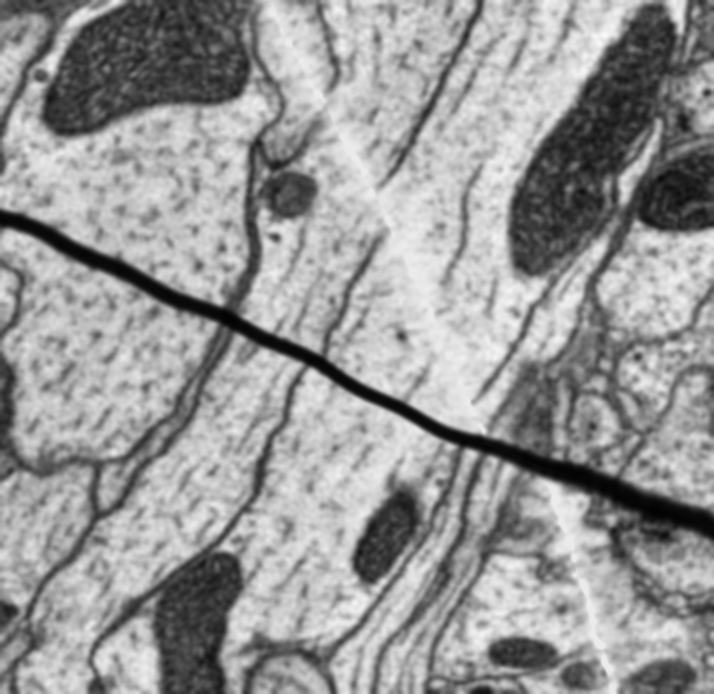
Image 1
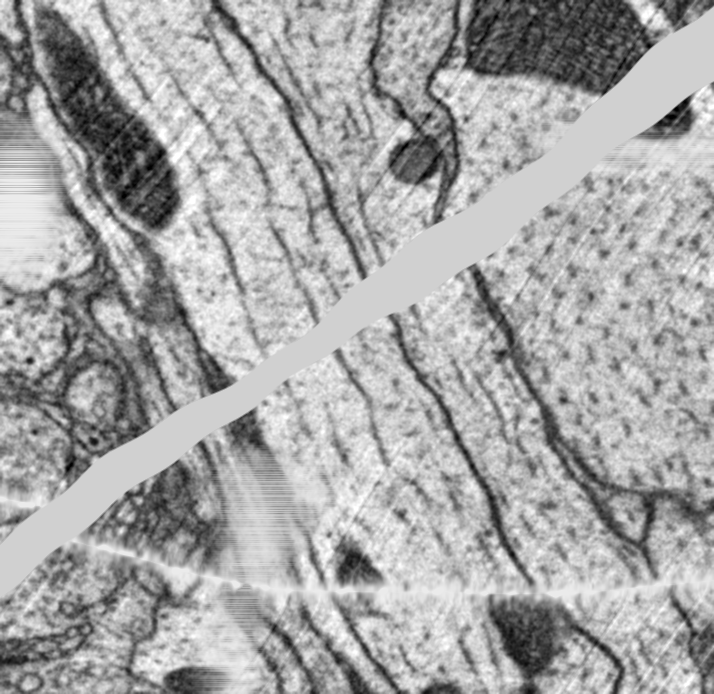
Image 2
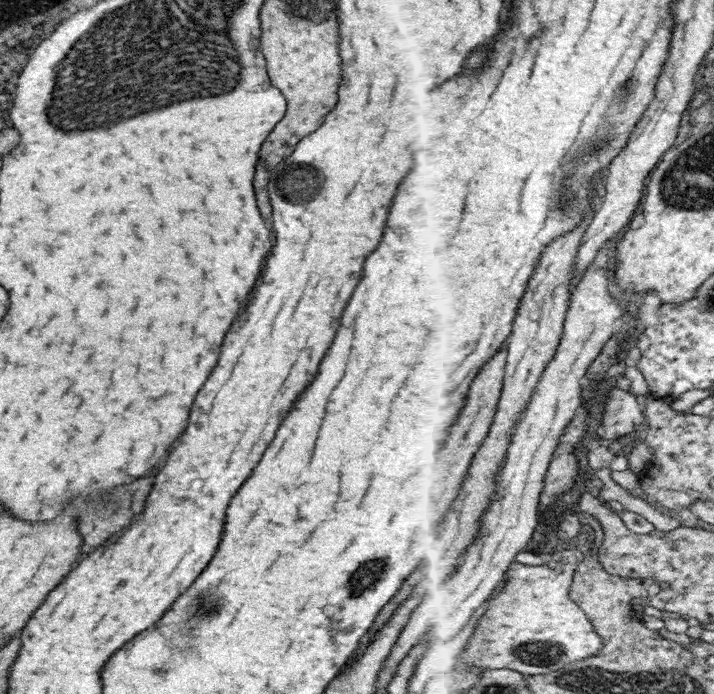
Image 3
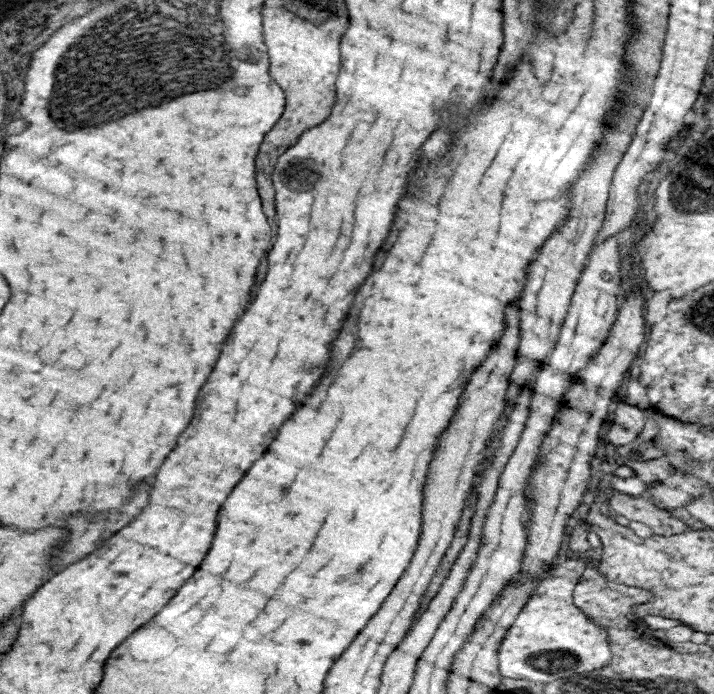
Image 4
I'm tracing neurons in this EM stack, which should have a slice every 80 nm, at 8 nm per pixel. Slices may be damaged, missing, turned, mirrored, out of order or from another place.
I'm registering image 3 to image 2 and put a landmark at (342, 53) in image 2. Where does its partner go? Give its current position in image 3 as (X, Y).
(373, 67)

